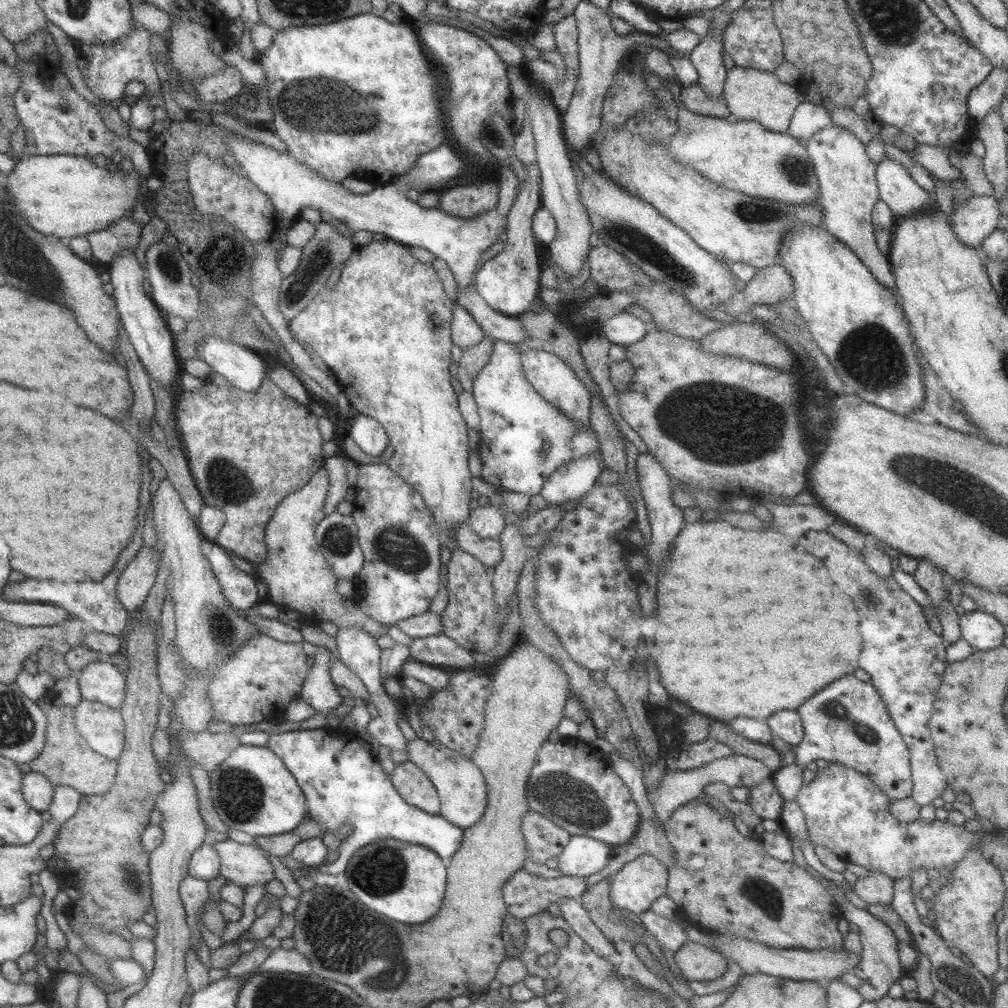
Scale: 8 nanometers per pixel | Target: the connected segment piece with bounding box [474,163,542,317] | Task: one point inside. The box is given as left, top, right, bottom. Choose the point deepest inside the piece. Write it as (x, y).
(507, 283)

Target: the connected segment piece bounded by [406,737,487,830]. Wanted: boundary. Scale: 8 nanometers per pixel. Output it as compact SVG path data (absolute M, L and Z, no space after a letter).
M421 737L407 740L407 742L406 751L409 761L420 768L435 788L440 802L438 816L461 830L470 828L480 821L480 817L487 809L487 790L484 777L470 758L465 758L449 748L442 747L435 739L427 742Z

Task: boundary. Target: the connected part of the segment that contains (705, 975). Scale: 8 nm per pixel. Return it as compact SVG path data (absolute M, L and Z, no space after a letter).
M688 941L674 952L674 965L686 980L710 981L721 978L727 972L727 961L709 947Z

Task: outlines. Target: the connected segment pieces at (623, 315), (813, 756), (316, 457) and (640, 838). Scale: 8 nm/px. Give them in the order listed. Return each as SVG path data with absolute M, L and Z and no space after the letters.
M626 311L614 314L598 328L603 331L610 344L625 346L642 340L648 332L647 324L640 317Z
M852 673L843 674L833 684L815 692L809 700L805 700L796 708L795 712L801 719L803 736L796 745L793 764L805 768L808 763L818 759L827 763L840 763L843 767L851 768L851 771L855 770L862 776L867 776L890 802L910 796L912 781L907 746L903 743L899 731L895 729L885 703L881 701L879 693L875 692L875 687L871 683L859 681Z
M269 374L253 392L231 386L212 384L203 378L201 388L177 394L175 429L182 442L183 453L203 502L219 508L225 515L223 526L213 542L225 551L233 552L251 564L261 564L267 558L264 530L278 504L291 492L299 490L324 464L321 444L324 442L316 426L317 411L309 410L279 390Z
M641 818L637 832L629 840L629 844L612 847L613 855L611 855L609 863L601 871L584 877L586 886L593 886L606 879L607 876L613 876L624 864L635 860L641 854L655 856L659 860L659 864L663 864L666 868L675 864L675 851L671 850L671 845L662 828L663 826L657 829L652 826L651 822Z

